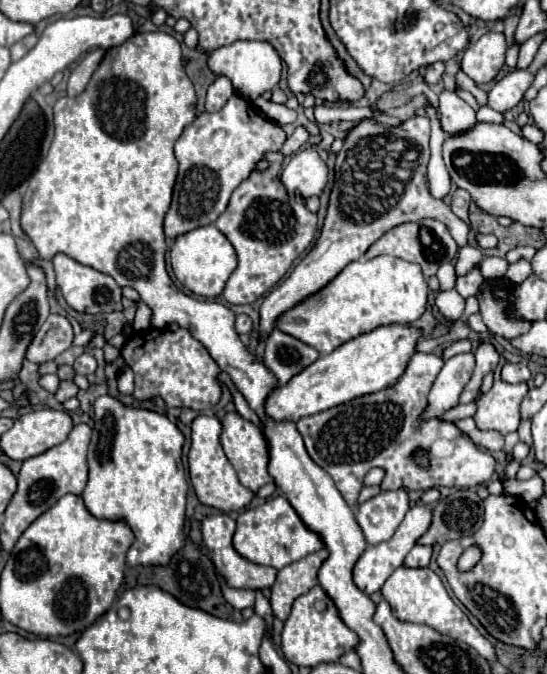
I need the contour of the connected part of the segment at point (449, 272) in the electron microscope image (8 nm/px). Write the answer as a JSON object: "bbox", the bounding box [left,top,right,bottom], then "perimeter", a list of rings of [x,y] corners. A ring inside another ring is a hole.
{"bbox":[436,264,456,292],"perimeter":[[[444,264],[444,266],[440,266],[440,270],[438,270],[436,276],[438,276],[438,280],[440,280],[440,290],[442,290],[442,292],[454,288],[456,272],[454,272],[454,266],[452,266],[452,264]]]}

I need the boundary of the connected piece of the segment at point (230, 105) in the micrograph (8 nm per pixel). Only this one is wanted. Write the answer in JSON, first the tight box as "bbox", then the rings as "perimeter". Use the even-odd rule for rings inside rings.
{"bbox":[164,96,286,238],"perimeter":[[[232,96],[220,112],[200,114],[176,140],[174,154],[180,164],[172,206],[164,218],[166,238],[178,238],[194,228],[214,224],[228,208],[232,192],[252,174],[266,152],[278,152],[286,140],[284,130],[266,120],[260,110],[244,100]]]}

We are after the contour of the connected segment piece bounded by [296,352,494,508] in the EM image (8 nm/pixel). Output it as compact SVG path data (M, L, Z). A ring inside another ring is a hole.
M416 352L412 354L406 372L394 386L354 398L346 404L300 418L296 422L310 458L332 476L336 488L350 508L356 506L366 472L376 466L386 470L386 480L394 480L394 490L428 490L438 486L474 488L490 480L494 472L494 458L476 448L472 440L456 428L456 424L442 422L440 418L420 422L420 414L428 404L428 392L440 368L442 358L436 354ZM416 448L428 450L430 468L420 468L412 460Z

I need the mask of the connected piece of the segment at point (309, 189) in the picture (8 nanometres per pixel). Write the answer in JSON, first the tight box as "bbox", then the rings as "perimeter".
{"bbox":[280,148,328,198],"perimeter":[[[306,148],[286,160],[280,172],[280,182],[290,194],[300,194],[302,198],[320,196],[328,182],[328,170],[318,152]]]}

